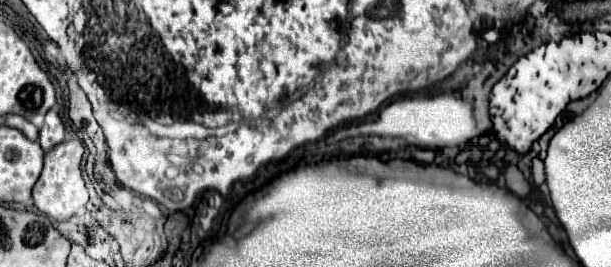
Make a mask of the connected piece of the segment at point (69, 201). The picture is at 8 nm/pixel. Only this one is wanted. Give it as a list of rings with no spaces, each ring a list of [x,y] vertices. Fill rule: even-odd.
[[[66,140],[58,146],[54,146],[50,152],[46,152],[44,170],[38,178],[38,182],[34,184],[32,196],[34,196],[36,208],[42,214],[46,214],[48,218],[64,222],[64,220],[72,218],[76,214],[76,210],[88,202],[88,190],[86,190],[86,182],[82,176],[84,154],[86,154],[86,148],[80,140]]]

